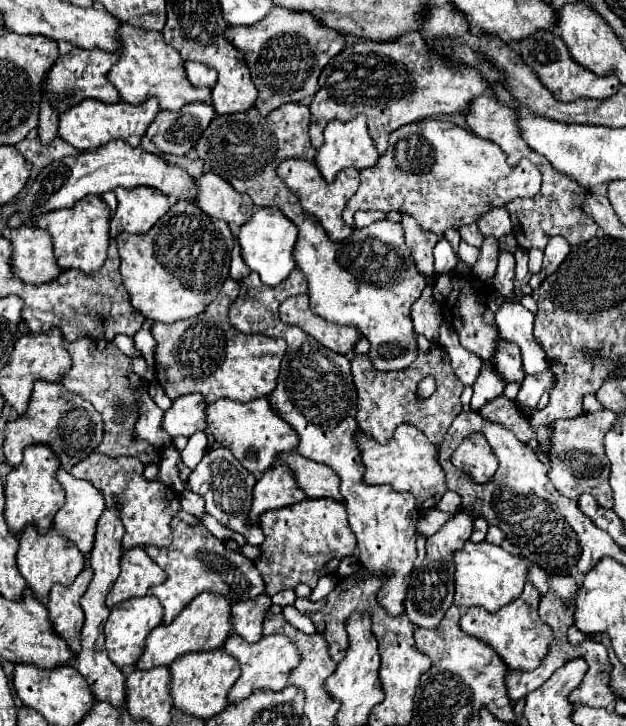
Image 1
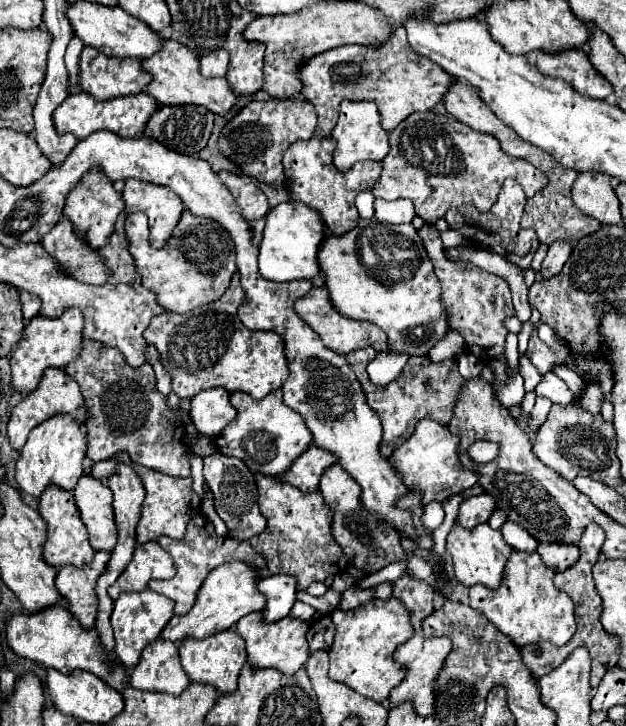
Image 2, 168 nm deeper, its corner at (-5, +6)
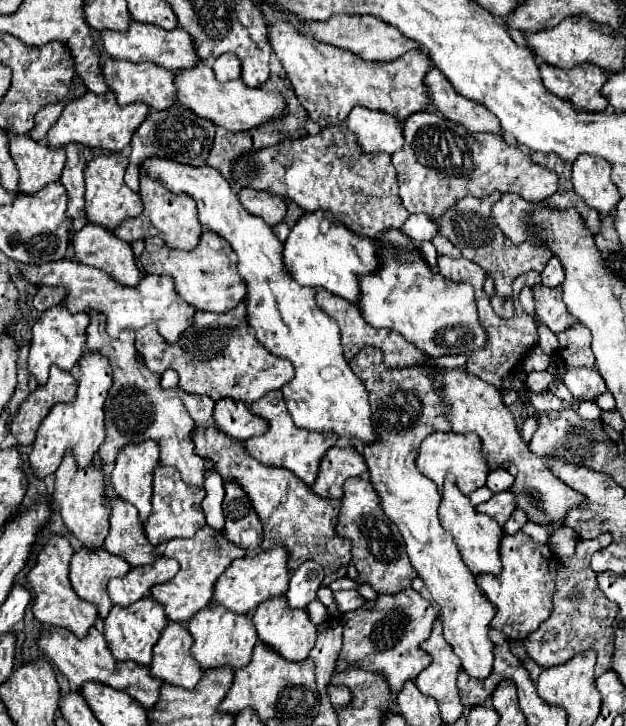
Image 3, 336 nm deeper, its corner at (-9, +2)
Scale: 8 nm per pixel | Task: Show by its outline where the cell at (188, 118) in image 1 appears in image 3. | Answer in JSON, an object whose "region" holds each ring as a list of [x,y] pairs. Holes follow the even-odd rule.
{"region":[[[171,105],[163,111],[151,111],[147,115],[147,119],[141,123],[141,127],[137,129],[137,135],[133,135],[133,143],[131,143],[131,157],[129,157],[129,167],[125,173],[125,183],[131,191],[139,191],[139,187],[135,187],[137,183],[137,167],[141,163],[141,159],[147,157],[167,157],[173,159],[177,163],[183,165],[205,165],[205,159],[213,147],[213,137],[215,137],[215,123],[209,119],[203,119],[199,115],[195,115],[193,111],[181,107],[181,105]]]}

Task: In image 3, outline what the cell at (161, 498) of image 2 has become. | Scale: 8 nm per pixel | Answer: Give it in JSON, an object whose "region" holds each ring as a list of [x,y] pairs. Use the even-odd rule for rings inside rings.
{"region":[[[157,467],[153,471],[153,511],[149,515],[149,521],[145,525],[145,535],[151,545],[167,543],[175,537],[193,537],[197,529],[205,525],[205,517],[201,511],[201,501],[205,497],[205,491],[199,487],[187,485],[179,471],[173,467]]]}

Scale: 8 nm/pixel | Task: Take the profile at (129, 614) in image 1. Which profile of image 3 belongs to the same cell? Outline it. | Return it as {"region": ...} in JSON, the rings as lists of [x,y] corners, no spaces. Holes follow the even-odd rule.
{"region":[[[145,597],[129,607],[113,605],[109,611],[109,617],[105,619],[105,637],[111,643],[111,653],[117,661],[135,661],[139,665],[151,663],[151,651],[153,645],[159,641],[161,631],[167,627],[169,619],[165,615],[165,607],[161,607],[159,601]]]}

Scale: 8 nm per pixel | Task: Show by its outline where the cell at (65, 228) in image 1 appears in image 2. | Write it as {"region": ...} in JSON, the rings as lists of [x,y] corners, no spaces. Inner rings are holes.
{"region":[[[87,171],[81,177],[81,183],[77,183],[77,187],[69,193],[65,205],[65,217],[71,219],[71,223],[77,227],[77,231],[81,231],[81,235],[85,235],[91,247],[99,249],[109,241],[109,235],[115,229],[115,221],[123,209],[125,209],[125,201],[121,193],[113,189],[113,183],[109,183],[109,179],[101,175],[101,171]]]}

